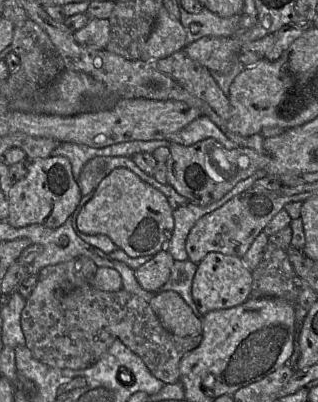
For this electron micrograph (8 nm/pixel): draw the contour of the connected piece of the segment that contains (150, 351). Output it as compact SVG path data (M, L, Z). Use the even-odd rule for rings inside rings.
M85 256L76 257L70 261L42 268L37 274L37 283L21 312L21 328L25 338L25 346L35 359L41 363L58 369L85 369L96 363L109 349L112 343L119 339L133 353L138 355L151 374L165 384L179 381L179 363L182 357L195 349L202 341L202 335L179 337L167 331L161 324L149 303L141 297L131 294L123 288L115 292L105 292L90 285L90 279L98 267ZM74 289L82 289L78 298L78 307L65 310L61 304L61 296Z

